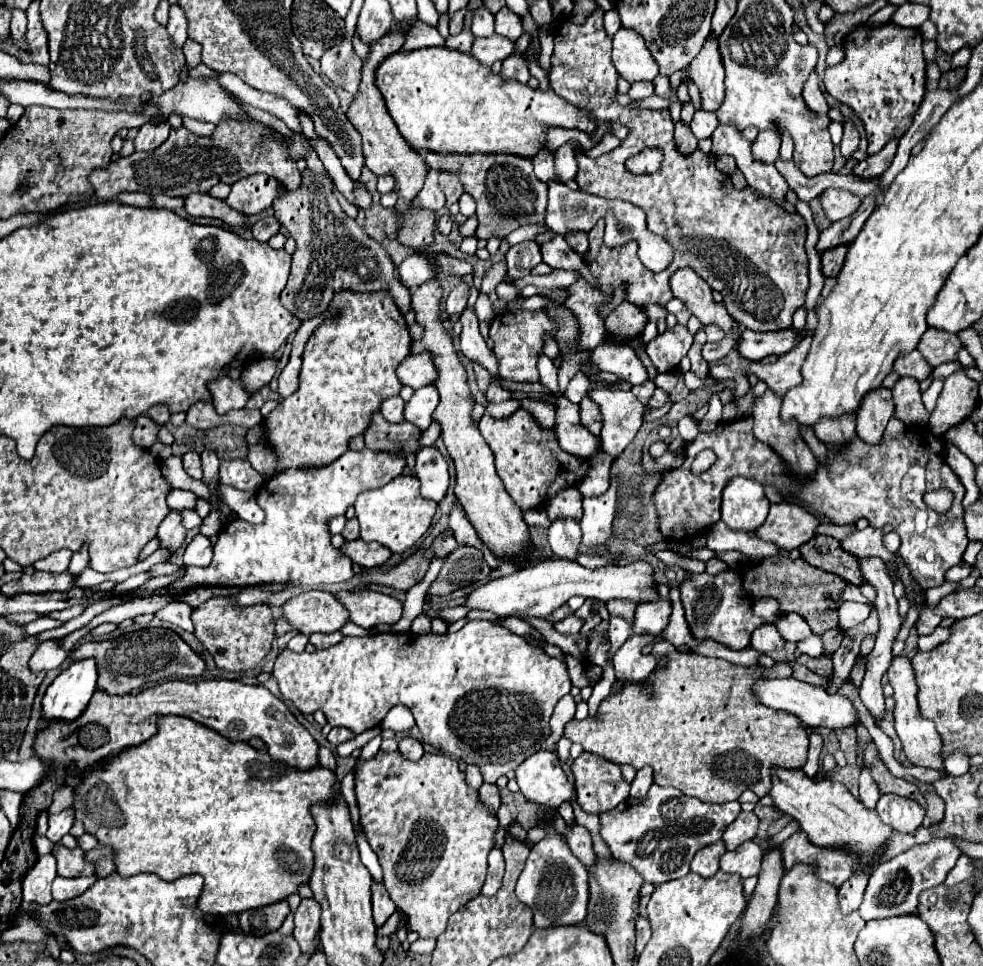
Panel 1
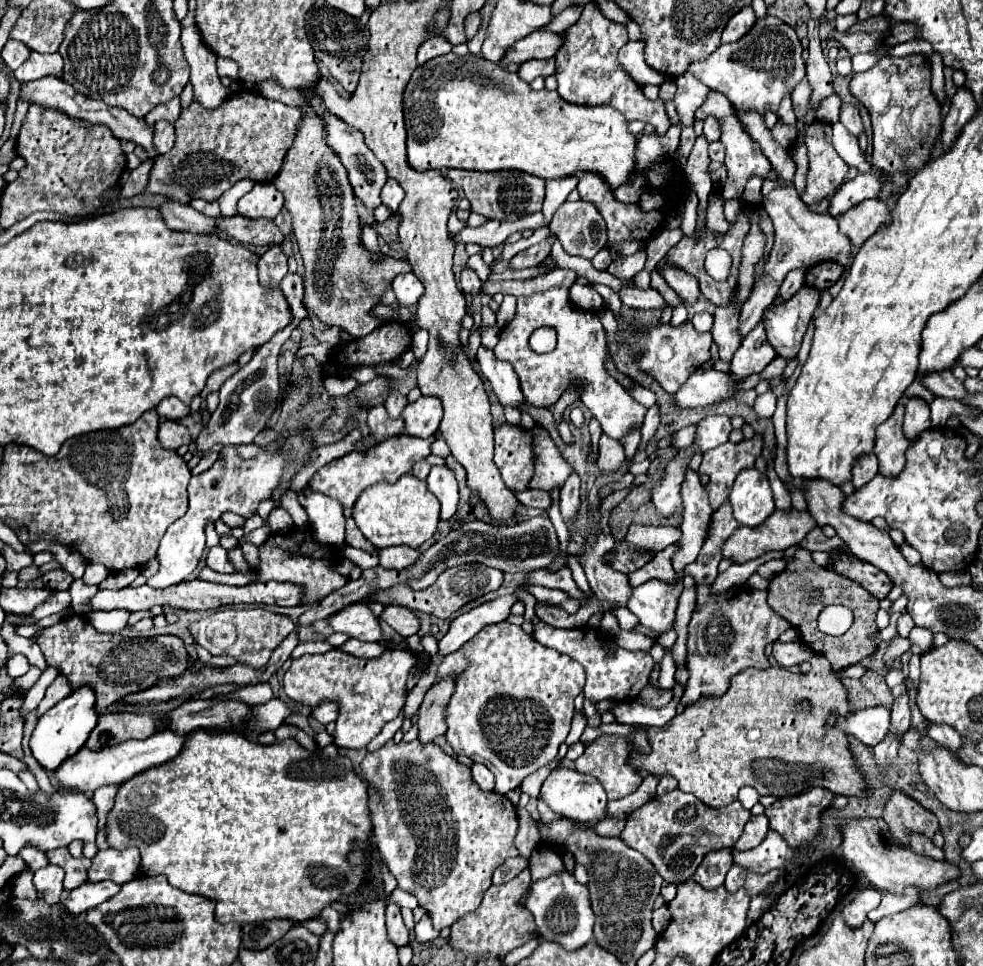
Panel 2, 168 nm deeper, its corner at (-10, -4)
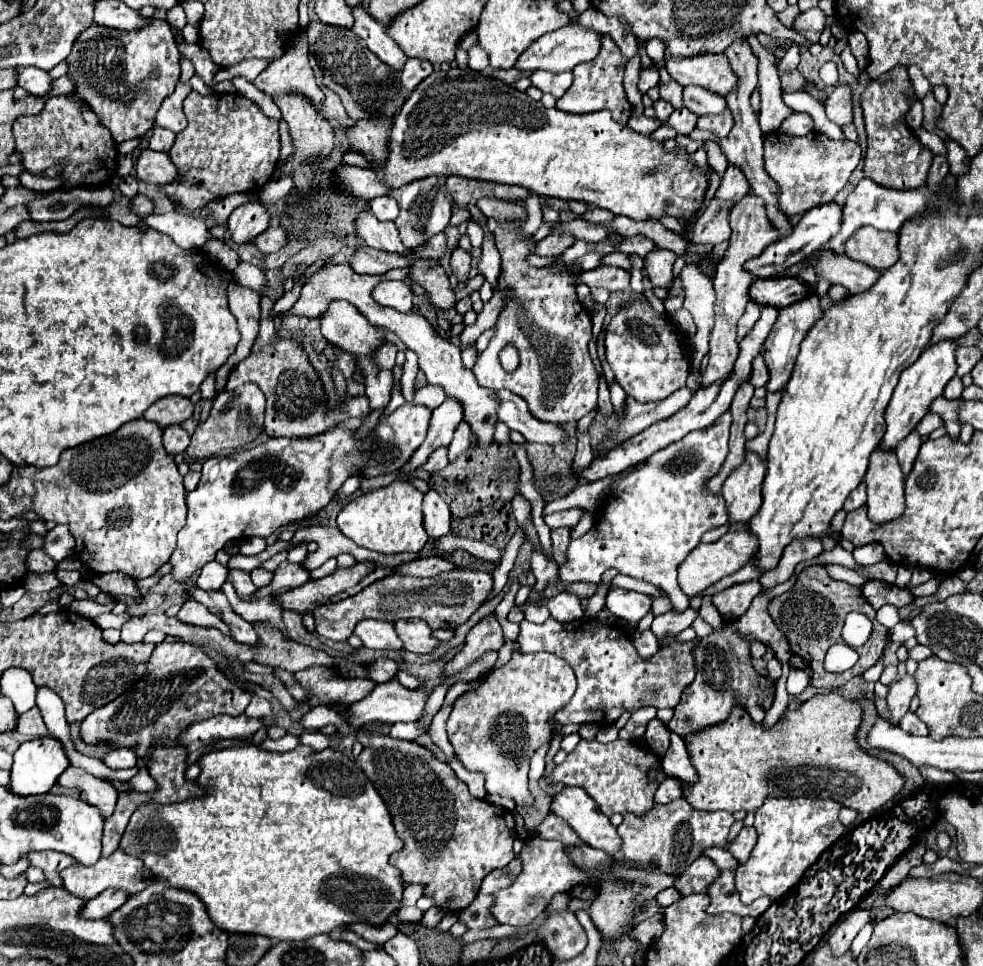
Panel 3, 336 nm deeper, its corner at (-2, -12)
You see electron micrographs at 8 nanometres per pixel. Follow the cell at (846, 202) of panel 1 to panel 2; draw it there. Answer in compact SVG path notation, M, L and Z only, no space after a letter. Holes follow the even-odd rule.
M867 199L841 213L837 221L839 231L847 235L855 247L861 247L879 225L889 221L889 207L881 199Z

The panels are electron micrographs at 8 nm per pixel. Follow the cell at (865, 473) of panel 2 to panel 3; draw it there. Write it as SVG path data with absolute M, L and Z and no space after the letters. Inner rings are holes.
M859 483L859 487L857 489L853 489L851 491L851 495L847 497L847 501L845 501L845 507L843 507L843 511L855 511L855 509L859 509L859 507L863 507L867 503L867 497L865 497L865 485L863 483Z

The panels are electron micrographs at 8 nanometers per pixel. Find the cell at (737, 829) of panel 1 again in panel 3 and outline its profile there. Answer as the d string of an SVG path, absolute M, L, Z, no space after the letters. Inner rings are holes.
M743 827L741 833L739 833L739 837L729 845L729 851L731 851L731 855L733 855L739 863L745 863L745 861L749 859L749 853L751 853L755 841L757 841L755 829L753 829L753 827Z

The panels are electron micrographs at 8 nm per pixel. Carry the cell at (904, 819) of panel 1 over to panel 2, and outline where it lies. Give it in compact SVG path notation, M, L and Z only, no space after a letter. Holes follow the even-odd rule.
M911 833L909 835L909 845L911 845L911 849L915 849L917 853L923 853L923 855L927 855L927 857L931 857L931 859L943 859L943 849L939 849L939 847L935 847L933 845L933 841L927 837L927 835L923 835L923 833Z

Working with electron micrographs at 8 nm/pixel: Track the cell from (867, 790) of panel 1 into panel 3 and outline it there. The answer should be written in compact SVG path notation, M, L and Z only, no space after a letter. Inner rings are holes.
M903 675L899 681L889 685L887 703L889 703L889 711L891 711L893 723L899 725L901 717L909 711L909 703L915 697L915 693L917 693L917 679L915 679L915 675Z

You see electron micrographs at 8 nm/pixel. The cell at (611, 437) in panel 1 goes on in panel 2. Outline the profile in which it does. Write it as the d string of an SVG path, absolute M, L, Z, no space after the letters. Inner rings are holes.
M551 287L549 291L531 297L519 297L517 313L511 323L501 329L499 343L493 351L499 359L509 361L515 367L525 401L535 407L551 407L571 381L581 381L585 385L581 391L581 401L585 407L589 407L589 411L601 423L603 431L609 437L623 441L633 429L639 429L643 425L647 407L637 403L631 397L631 389L623 387L617 377L609 375L605 367L607 339L605 329L597 319L597 313L583 311L571 305L567 287ZM545 325L555 327L557 349L547 355L537 355L529 347L529 335Z

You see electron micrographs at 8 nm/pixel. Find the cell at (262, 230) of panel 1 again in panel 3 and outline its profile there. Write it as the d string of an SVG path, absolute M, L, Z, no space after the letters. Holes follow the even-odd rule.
M263 297L261 299L261 329L259 337L251 349L251 355L237 363L225 385L227 391L243 383L255 383L267 399L265 405L265 427L263 433L267 437L311 437L319 435L349 417L367 417L369 415L369 401L367 397L351 397L343 401L337 409L327 411L327 395L323 391L323 383L307 359L307 351L299 337L281 337L275 333L275 323L271 319L273 301ZM335 411L341 411L341 419L335 421Z

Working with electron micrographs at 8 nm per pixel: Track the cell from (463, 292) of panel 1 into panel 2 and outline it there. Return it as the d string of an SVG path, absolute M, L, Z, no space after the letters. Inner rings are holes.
M463 269L463 273L461 273L461 279L459 279L459 287L461 287L461 291L465 293L465 295L471 295L473 299L475 297L479 297L479 293L481 293L481 279L477 277L477 273L473 271L473 269Z

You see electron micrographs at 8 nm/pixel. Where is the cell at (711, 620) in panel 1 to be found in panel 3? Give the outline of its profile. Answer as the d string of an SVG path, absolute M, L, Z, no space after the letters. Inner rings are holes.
M793 574L785 583L763 591L763 595L757 595L749 607L749 611L735 619L735 621L725 621L723 631L713 631L711 637L701 639L699 649L695 649L695 659L697 659L697 677L695 681L683 691L683 697L679 701L679 705L675 707L675 715L669 721L667 729L677 733L679 737L687 737L691 733L697 733L701 729L707 729L711 725L723 723L727 721L727 717L731 715L733 707L741 705L751 721L761 723L765 719L765 709L761 709L757 705L757 693L759 687L765 685L775 685L773 681L767 681L767 677L761 677L753 665L751 665L751 653L749 653L749 643L743 639L743 635L753 635L757 641L765 643L767 647L771 647L777 655L777 659L787 661L791 657L787 639L783 637L783 633L779 633L779 629L775 627L775 623L771 621L769 613L767 613L767 605L771 603L771 599L779 597L781 593L789 591L795 585L796 576Z

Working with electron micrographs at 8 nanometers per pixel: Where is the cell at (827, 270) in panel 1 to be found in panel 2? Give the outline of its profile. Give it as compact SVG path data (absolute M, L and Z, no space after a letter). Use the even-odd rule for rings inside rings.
M823 261L809 269L805 283L823 291L823 289L829 289L843 275L843 271L845 271L843 265L839 265L835 261Z

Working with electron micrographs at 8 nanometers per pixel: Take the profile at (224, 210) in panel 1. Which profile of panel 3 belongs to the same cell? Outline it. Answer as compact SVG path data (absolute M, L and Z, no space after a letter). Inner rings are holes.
M269 227L267 231L263 231L255 241L255 247L261 251L261 253L275 253L279 251L281 247L287 245L287 231L283 227Z

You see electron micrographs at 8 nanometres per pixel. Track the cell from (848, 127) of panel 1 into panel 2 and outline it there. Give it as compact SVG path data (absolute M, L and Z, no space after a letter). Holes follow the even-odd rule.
M843 105L841 107L841 119L839 119L847 131L853 135L853 137L859 137L863 133L863 123L861 123L861 115L859 115L859 109L855 105Z

